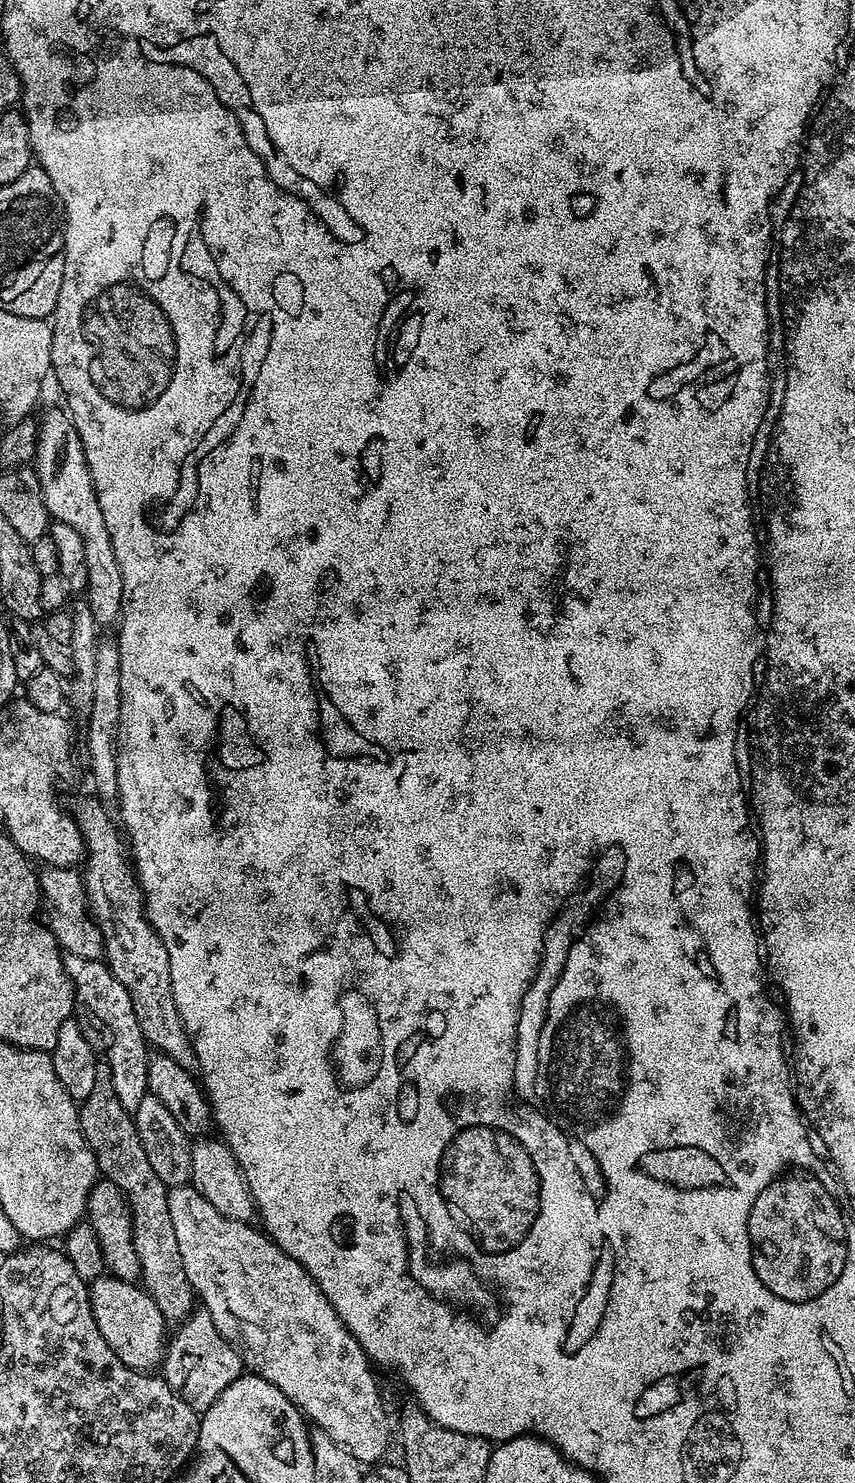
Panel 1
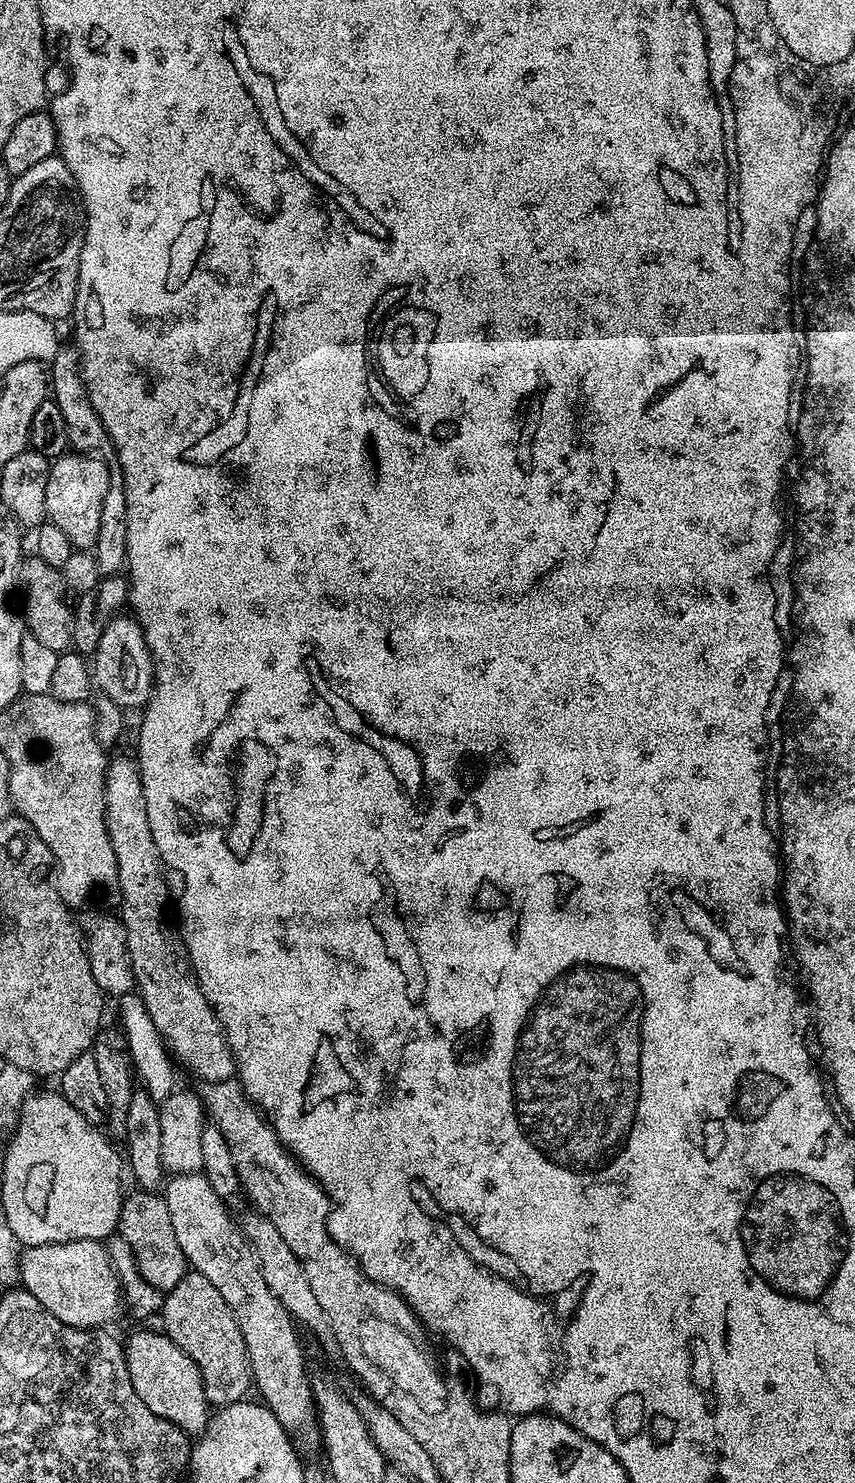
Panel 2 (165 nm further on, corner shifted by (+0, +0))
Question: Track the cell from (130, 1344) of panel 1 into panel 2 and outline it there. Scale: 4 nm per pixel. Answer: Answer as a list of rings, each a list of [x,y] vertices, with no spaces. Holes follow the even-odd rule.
[[[157,1330],[134,1333],[124,1344],[124,1357],[134,1394],[138,1394],[138,1398],[142,1398],[142,1402],[158,1414],[158,1418],[166,1418],[166,1422],[178,1426],[192,1438],[199,1437],[207,1430],[210,1405],[202,1374],[190,1354],[183,1352],[163,1331]]]

